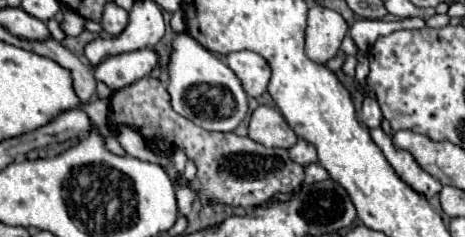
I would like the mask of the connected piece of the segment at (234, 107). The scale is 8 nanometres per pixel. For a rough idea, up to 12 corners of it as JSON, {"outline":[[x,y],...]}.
{"outline":[[185,32],[173,40],[173,110],[231,132],[247,96],[231,68]]}

